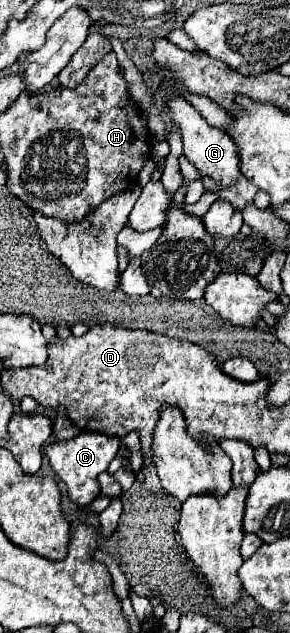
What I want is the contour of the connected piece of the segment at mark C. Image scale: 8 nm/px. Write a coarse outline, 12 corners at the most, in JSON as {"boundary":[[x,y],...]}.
{"boundary":[[94,431],[48,443],[46,457],[68,499],[100,493],[120,441]]}

